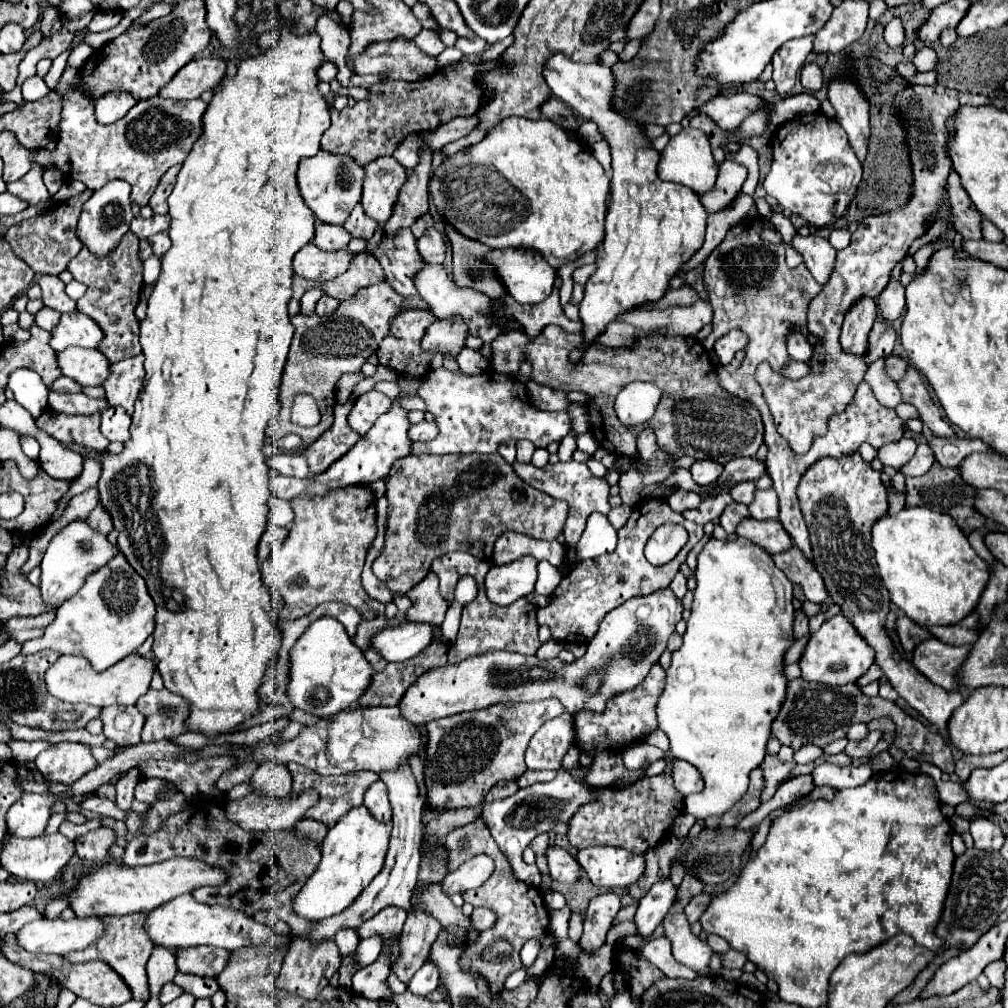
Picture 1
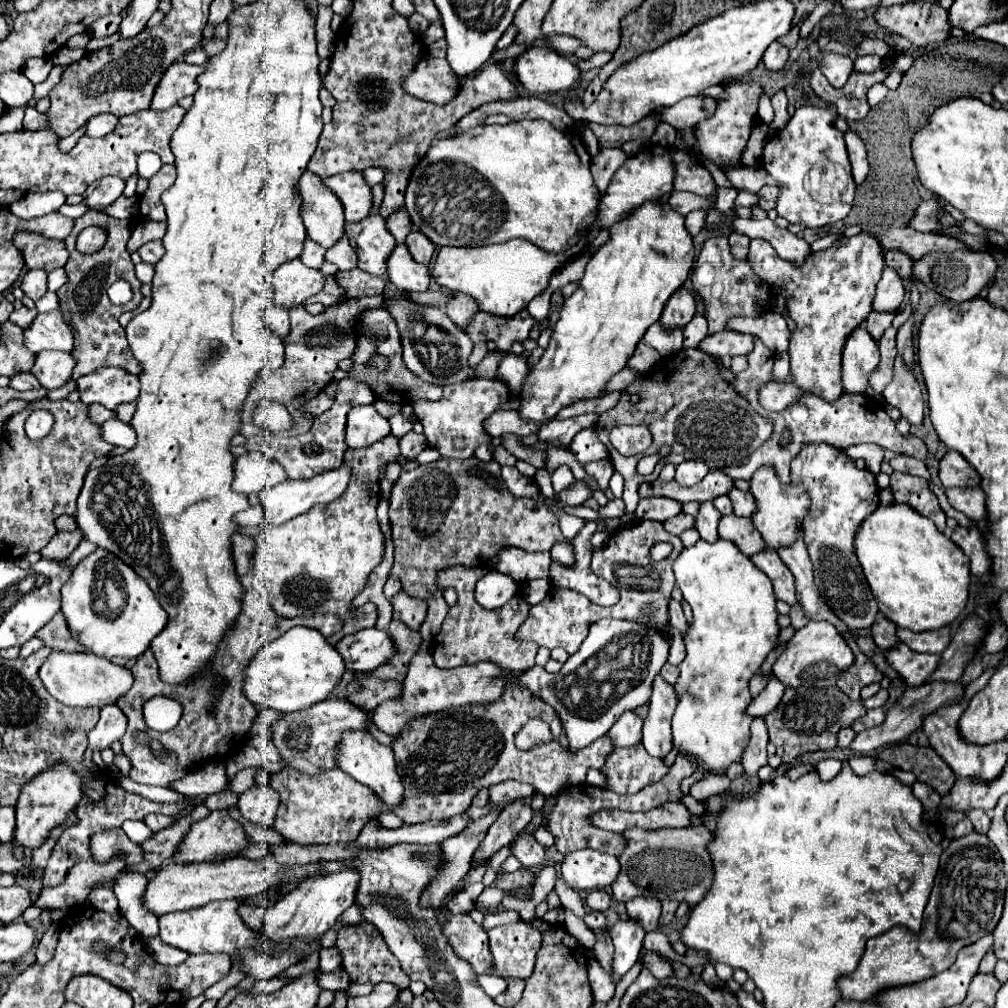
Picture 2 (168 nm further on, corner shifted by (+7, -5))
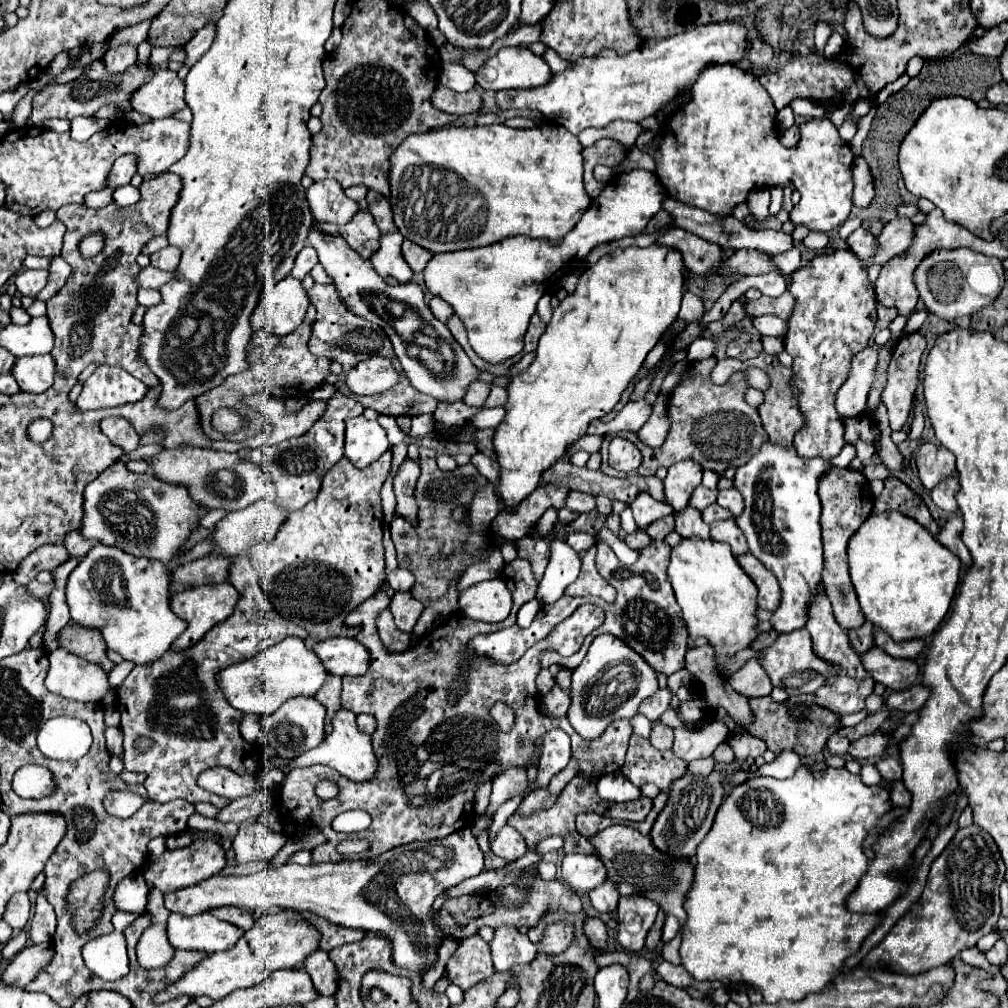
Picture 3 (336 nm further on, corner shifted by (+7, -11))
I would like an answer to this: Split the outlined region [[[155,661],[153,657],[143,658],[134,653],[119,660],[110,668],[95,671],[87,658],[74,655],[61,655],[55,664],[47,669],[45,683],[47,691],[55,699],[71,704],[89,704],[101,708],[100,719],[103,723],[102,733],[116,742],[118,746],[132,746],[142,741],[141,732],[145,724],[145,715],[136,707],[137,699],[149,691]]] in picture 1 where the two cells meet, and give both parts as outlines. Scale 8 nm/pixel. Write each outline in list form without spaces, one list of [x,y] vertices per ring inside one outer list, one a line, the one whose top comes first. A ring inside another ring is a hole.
[[[134,653],[119,660],[110,668],[103,671],[95,671],[87,658],[74,655],[61,655],[55,664],[47,669],[45,683],[47,691],[55,699],[71,704],[89,704],[101,709],[119,705],[130,707],[136,705],[137,699],[149,691],[149,683],[152,681],[155,661],[153,657],[143,658]]]
[[[112,705],[103,708],[100,719],[103,723],[102,733],[118,746],[132,746],[142,741],[141,732],[146,717],[139,712],[136,705]]]

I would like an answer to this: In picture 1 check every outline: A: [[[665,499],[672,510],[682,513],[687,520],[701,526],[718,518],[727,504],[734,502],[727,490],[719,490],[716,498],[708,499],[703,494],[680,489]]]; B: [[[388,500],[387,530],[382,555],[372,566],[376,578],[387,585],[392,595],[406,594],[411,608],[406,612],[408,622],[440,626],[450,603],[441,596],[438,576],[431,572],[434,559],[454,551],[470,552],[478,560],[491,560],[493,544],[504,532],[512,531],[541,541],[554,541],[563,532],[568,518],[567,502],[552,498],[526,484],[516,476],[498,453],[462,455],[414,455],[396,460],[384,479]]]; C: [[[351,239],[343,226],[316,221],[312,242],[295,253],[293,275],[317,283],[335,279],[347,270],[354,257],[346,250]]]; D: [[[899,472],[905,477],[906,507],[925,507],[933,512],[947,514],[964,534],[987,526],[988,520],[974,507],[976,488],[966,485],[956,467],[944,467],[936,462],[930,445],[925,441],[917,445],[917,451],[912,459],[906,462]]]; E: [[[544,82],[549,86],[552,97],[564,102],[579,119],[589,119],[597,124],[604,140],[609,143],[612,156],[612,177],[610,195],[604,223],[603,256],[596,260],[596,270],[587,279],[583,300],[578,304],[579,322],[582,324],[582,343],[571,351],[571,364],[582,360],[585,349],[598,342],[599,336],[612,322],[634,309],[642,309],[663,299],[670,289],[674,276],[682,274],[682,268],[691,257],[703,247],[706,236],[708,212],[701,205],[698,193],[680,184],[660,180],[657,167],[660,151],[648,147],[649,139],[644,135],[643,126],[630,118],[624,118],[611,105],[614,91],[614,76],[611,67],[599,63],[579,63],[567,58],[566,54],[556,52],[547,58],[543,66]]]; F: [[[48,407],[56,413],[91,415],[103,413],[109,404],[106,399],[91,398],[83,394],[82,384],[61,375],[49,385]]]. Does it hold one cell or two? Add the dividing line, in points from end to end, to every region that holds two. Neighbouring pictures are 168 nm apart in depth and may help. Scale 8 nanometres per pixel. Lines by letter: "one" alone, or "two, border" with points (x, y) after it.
A: two, border (703, 496), (696, 507), (681, 512)
B: two, border (429, 570), (425, 577), (405, 593)
C: two, border (312, 242), (325, 250), (345, 249)
D: two, border (935, 462), (921, 475), (905, 477)
E: one
F: two, border (49, 391), (65, 393), (81, 392)

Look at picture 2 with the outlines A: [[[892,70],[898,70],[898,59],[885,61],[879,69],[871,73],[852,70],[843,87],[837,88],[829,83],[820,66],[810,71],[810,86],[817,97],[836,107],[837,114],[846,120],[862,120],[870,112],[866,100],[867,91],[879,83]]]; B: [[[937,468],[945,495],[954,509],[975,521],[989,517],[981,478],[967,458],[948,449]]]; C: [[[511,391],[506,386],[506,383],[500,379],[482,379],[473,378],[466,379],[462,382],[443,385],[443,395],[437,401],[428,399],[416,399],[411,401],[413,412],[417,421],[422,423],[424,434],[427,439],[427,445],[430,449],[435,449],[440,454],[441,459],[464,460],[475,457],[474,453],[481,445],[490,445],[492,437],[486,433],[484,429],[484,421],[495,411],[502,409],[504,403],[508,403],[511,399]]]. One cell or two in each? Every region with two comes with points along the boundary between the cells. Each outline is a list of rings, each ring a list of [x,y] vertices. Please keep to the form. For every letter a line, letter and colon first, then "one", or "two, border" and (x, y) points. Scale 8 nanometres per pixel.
A: one
B: two, border (980, 487), (949, 487), (945, 489)
C: one

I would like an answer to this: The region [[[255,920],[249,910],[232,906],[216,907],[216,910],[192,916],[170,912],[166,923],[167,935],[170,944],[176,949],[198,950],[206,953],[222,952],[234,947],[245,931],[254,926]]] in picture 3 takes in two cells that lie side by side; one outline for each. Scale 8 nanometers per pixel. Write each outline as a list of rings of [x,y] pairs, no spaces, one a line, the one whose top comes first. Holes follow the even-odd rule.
[[[216,907],[216,910],[210,910],[207,913],[211,913],[217,919],[224,920],[227,923],[232,923],[243,931],[250,930],[256,920],[249,910],[240,909],[239,907]]]
[[[170,912],[166,926],[172,947],[206,953],[222,952],[234,947],[245,933],[240,927],[207,912],[192,916]]]

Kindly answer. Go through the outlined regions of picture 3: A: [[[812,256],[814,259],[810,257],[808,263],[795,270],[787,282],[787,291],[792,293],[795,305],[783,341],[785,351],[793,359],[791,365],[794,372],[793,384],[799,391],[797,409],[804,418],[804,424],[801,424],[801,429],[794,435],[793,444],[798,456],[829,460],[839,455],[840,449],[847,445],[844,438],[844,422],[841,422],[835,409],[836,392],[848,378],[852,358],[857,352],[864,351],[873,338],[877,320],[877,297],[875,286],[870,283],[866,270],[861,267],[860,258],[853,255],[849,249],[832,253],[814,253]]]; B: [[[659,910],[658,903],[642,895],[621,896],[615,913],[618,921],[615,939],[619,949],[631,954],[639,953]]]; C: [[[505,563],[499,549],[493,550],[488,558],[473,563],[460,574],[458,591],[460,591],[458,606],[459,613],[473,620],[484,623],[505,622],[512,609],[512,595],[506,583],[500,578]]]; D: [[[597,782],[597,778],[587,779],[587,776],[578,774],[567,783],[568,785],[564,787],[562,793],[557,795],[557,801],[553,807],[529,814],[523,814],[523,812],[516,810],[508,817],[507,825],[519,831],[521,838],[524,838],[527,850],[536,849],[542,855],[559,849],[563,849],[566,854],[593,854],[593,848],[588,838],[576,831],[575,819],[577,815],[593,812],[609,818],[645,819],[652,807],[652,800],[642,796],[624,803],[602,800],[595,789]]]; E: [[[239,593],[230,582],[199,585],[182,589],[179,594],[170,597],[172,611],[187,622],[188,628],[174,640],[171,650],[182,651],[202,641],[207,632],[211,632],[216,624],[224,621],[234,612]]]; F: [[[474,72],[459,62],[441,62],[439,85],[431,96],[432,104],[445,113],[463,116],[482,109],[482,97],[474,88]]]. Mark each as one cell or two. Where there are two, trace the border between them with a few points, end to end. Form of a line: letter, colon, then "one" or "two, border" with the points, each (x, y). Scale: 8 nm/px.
A: one
B: one
C: two, border (499, 577), (481, 580), (469, 585), (460, 592)
D: two, border (534, 848), (544, 838), (552, 835), (559, 835), (563, 839), (563, 848)
E: one
F: two, border (439, 84), (459, 91), (474, 89)

